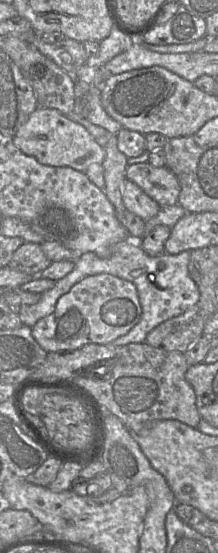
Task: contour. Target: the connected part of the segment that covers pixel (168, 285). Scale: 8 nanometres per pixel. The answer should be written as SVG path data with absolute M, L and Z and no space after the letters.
M133 239L117 243L107 258L98 257L93 252L86 252L76 258L74 268L69 274L57 280L52 289L41 294L37 303L23 305L16 312L23 325L33 327L40 319L54 311L58 299L68 293L77 282L87 276L111 274L135 285L142 307L140 321L129 332L118 337L111 344L114 347L120 347L130 343L142 343L146 341L149 332L159 324L183 314L199 301L200 291L188 272L190 254L191 251L184 251L175 255L164 252L158 256L149 256L140 247L138 241Z

